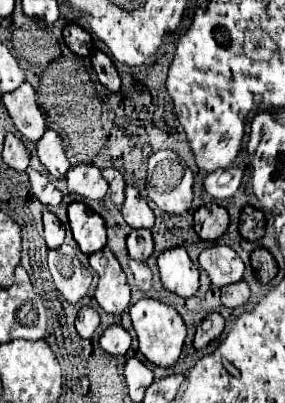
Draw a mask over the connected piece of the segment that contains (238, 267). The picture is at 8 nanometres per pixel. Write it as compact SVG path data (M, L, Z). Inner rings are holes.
M213 245L201 251L199 265L207 271L211 283L217 287L237 283L245 273L245 265L239 255L225 245Z

